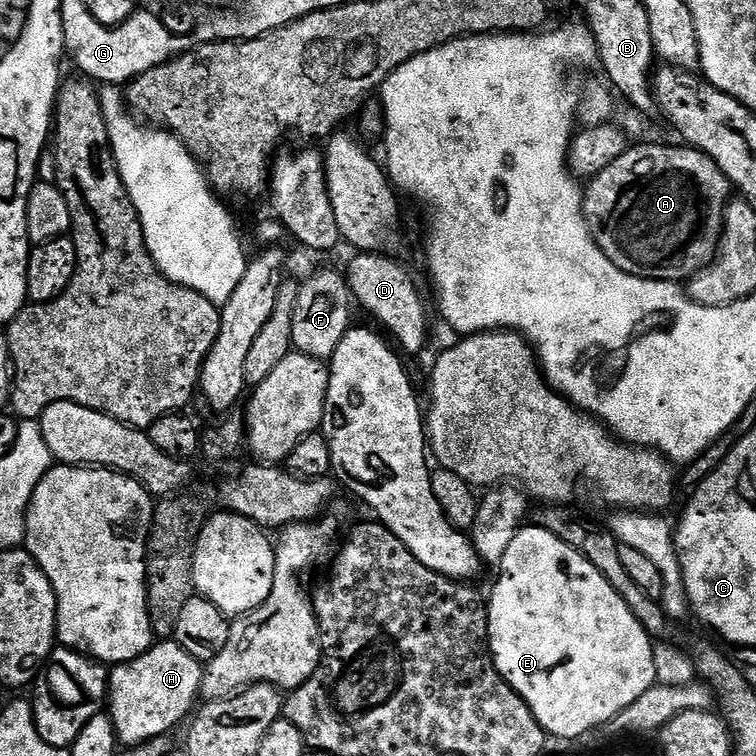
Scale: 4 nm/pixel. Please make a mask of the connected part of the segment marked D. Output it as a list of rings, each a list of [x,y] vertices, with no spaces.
[[[356,254],[348,268],[346,284],[355,303],[359,307],[361,304],[378,323],[385,324],[392,331],[391,339],[401,349],[404,347],[408,352],[420,352],[428,340],[428,316],[424,313],[424,300],[415,282],[408,277],[407,270],[392,260],[395,259],[384,254]]]

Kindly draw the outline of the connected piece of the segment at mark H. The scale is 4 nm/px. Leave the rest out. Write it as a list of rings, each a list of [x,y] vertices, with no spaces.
[[[172,638],[153,643],[137,660],[113,668],[116,669],[112,676],[110,672],[110,695],[106,704],[112,707],[110,719],[116,739],[124,746],[147,744],[155,736],[169,735],[175,724],[182,723],[184,719],[187,721],[193,711],[192,703],[200,692],[200,683],[204,680],[201,661],[182,650],[182,646]]]

